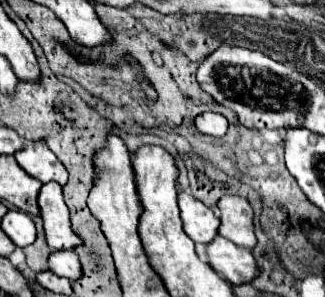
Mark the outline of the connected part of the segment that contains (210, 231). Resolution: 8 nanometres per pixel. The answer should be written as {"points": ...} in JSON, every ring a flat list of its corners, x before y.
{"points":[[179,191,179,209,181,209,181,219,183,219,183,229,195,243,207,245,209,241,213,241,221,221,207,205]]}

